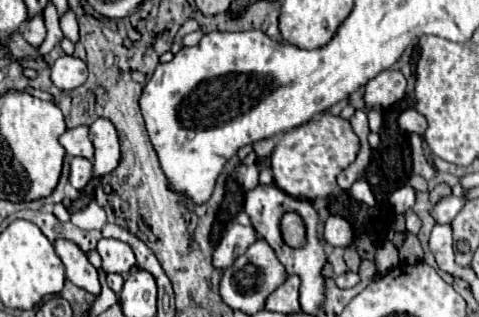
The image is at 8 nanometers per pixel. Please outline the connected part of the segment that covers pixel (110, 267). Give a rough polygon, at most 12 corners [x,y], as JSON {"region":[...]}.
{"region":[[101,239],[105,273],[127,275],[135,265],[131,247]]}

